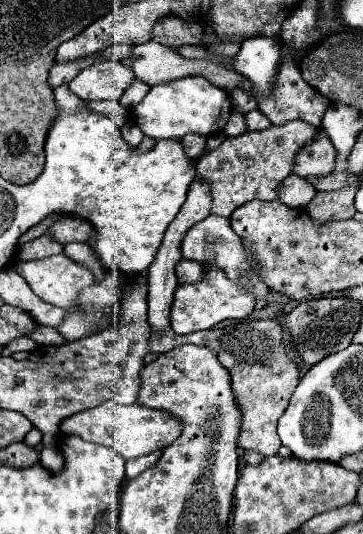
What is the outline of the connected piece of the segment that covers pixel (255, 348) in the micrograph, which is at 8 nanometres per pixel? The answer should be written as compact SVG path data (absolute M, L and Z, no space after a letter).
M241 321L233 327L207 329L189 335L177 335L173 329L167 329L163 333L151 331L149 351L163 353L185 343L205 345L217 351L219 361L231 371L235 397L239 399L239 407L243 409L243 431L239 435L239 447L257 451L261 455L275 455L281 447L277 421L287 409L289 399L299 383L299 369L289 359L289 351L283 347L283 335L283 327L277 321Z

